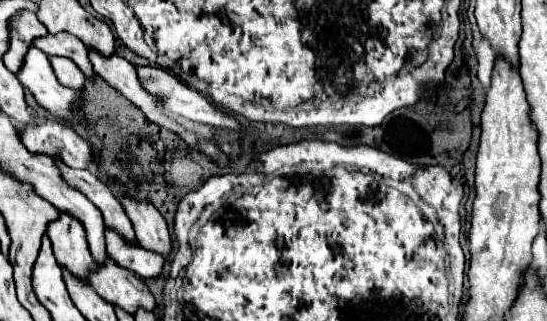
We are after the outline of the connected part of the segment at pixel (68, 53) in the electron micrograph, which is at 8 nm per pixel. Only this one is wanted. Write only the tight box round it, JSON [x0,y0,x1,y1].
[34,33,96,79]

